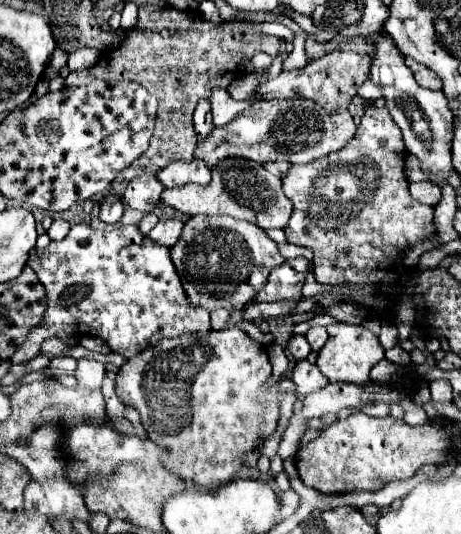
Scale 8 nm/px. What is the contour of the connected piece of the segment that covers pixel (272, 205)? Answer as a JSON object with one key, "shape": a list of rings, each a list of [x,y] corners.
{"shape":[[[225,159],[213,169],[213,181],[205,187],[183,185],[177,189],[165,189],[161,195],[165,205],[175,207],[185,215],[229,215],[235,219],[245,219],[261,229],[283,229],[293,213],[293,203],[285,197],[281,189],[281,179],[271,175],[263,165],[245,159]]]}

